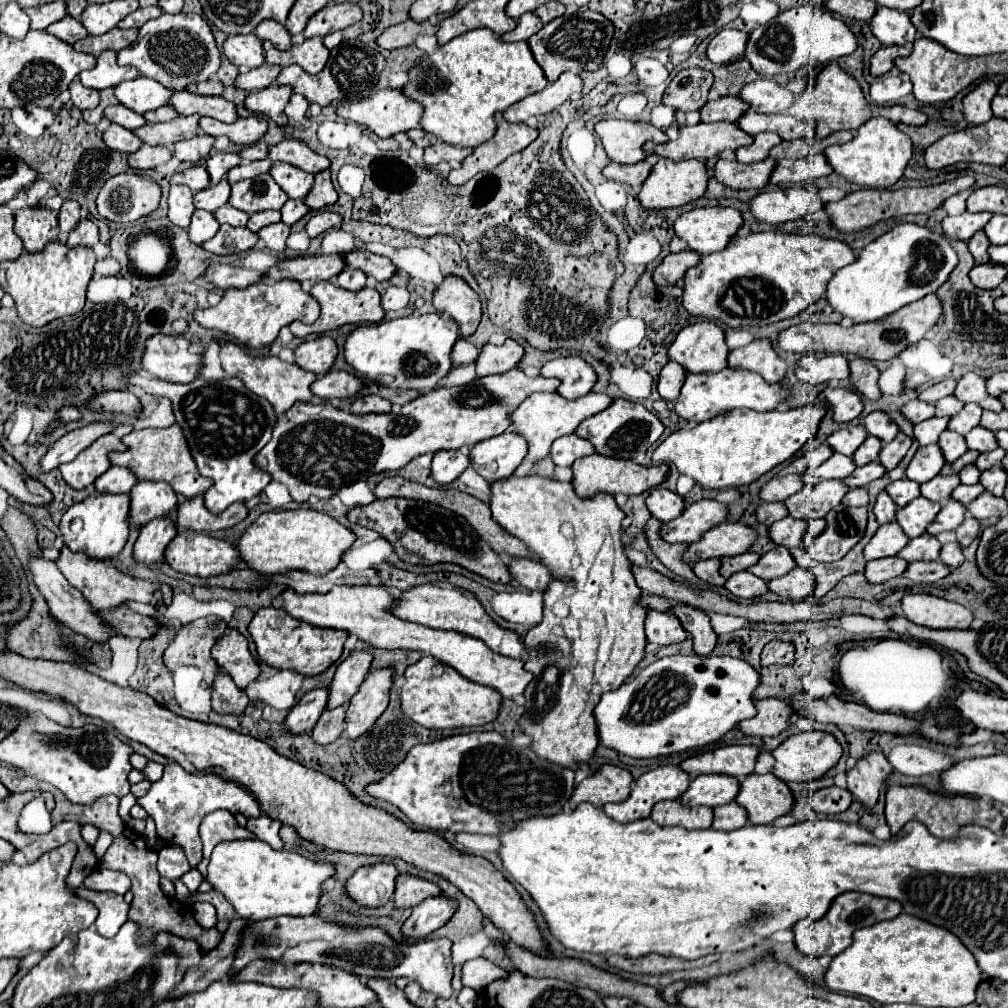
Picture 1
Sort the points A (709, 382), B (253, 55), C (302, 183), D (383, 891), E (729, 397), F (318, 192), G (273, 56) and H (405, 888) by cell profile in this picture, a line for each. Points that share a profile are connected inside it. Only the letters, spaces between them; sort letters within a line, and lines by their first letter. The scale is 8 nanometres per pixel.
A E
B
C
D
F
G
H

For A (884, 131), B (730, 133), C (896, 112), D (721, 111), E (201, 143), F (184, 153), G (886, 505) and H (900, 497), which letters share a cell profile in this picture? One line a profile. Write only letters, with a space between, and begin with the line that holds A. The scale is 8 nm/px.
A
B
C
D
E F
G
H

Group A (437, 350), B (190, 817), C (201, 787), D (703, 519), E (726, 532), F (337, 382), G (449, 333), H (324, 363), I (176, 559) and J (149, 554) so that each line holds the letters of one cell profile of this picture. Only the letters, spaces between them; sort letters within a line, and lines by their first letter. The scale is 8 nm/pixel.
A G
B C
D
E
F
H
I
J

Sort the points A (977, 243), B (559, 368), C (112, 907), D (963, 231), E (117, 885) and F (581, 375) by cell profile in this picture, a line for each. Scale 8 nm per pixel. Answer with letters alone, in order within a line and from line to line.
A
B F
C
D
E

